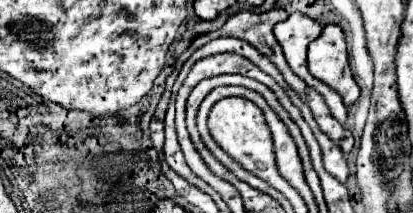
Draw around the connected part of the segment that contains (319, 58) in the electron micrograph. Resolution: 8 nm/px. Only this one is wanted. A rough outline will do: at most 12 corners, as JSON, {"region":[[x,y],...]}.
{"region":[[327,24],[309,44],[309,72],[351,106],[359,98],[345,36]]}

